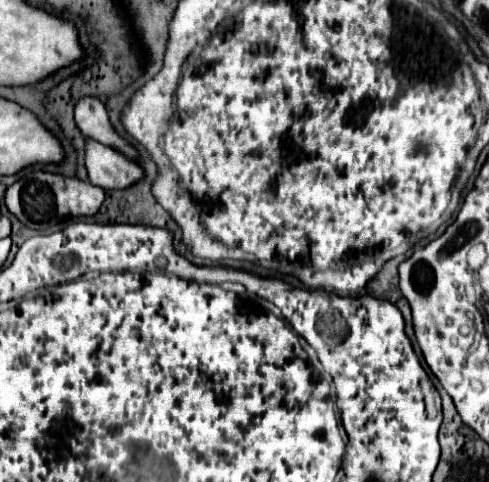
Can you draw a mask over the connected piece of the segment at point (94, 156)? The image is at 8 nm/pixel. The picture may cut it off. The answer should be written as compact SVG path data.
M85 138L85 168L91 184L103 190L127 188L143 176L141 168L123 156L123 152L99 144L93 138Z

